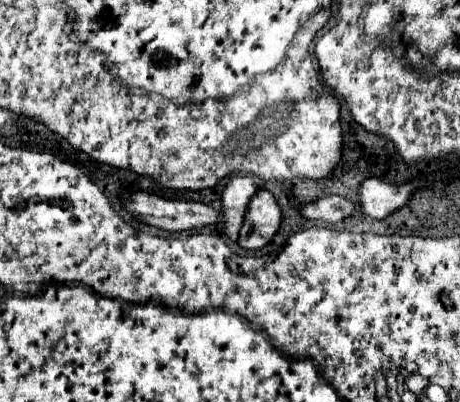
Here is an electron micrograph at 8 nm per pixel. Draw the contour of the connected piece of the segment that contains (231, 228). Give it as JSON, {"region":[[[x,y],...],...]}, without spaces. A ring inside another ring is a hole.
{"region":[[[241,175],[229,179],[221,195],[221,211],[223,211],[223,231],[231,241],[237,241],[239,229],[243,223],[243,215],[247,211],[247,203],[259,187],[251,177]]]}

